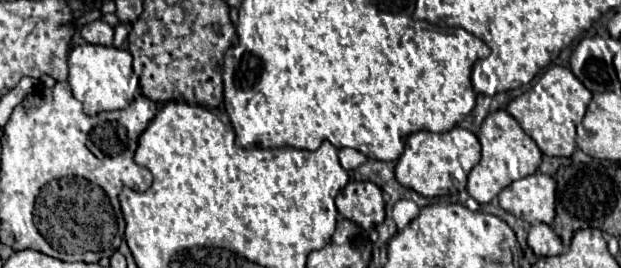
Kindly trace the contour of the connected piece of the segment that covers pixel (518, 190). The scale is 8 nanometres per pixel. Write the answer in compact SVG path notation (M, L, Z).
M532 174L522 180L512 182L506 190L498 194L500 206L520 220L530 224L552 224L554 202L556 202L556 182L548 174Z

